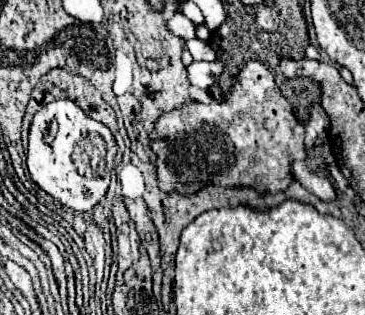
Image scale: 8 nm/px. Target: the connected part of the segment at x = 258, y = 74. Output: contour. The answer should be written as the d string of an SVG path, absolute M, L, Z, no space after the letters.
M247 62L237 74L237 82L227 100L213 100L211 104L185 104L177 112L161 116L155 124L151 148L157 152L157 178L161 190L179 188L191 192L203 184L247 184L257 188L267 188L271 192L285 190L291 180L289 164L293 160L305 160L305 128L293 116L291 104L281 96L275 86L273 74L261 62Z

